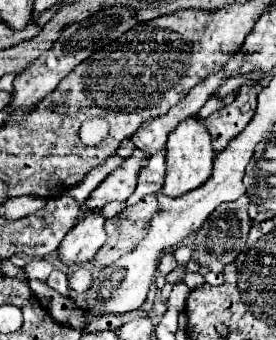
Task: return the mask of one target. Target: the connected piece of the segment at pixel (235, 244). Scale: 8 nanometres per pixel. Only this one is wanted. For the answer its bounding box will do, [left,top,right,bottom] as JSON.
[194,195,252,273]

